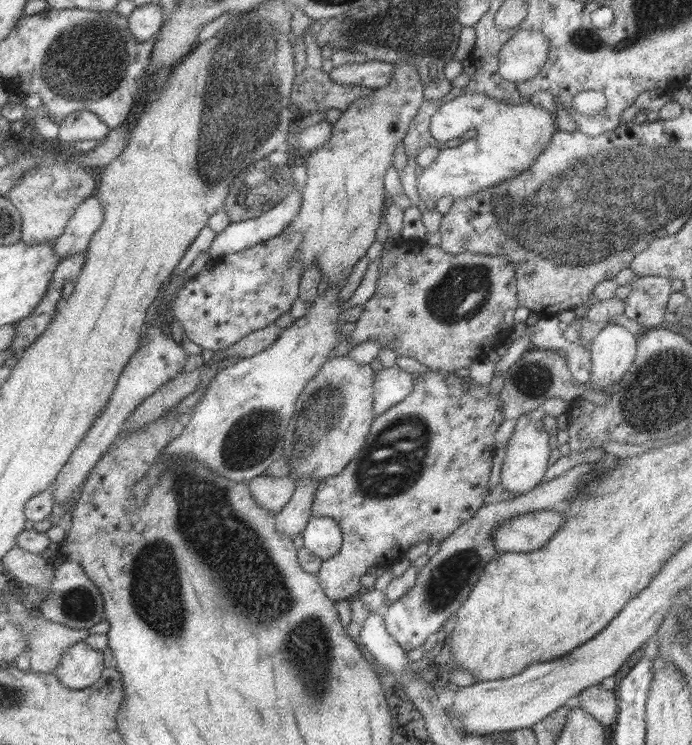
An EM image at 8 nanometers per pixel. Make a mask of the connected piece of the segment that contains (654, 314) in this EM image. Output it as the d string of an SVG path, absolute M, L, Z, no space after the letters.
M639 277L633 291L622 301L623 314L644 328L664 324L669 295L673 292L671 280L662 277Z

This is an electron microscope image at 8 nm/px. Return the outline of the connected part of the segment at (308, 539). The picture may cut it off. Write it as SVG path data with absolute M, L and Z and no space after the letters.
M310 515L301 531L303 547L309 549L321 560L332 558L342 543L342 532L333 518Z

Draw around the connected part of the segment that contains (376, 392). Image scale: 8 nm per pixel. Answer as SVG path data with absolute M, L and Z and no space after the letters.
M397 365L376 372L373 380L373 414L385 412L413 391L414 376Z

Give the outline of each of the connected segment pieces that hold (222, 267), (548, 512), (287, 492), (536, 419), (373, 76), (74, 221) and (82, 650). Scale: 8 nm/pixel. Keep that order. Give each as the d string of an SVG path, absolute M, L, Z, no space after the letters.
M282 231L277 236L269 238L269 240L265 240L265 242L255 244L255 246L241 250L241 252L227 254L223 256L219 262L213 261L214 263L211 265L211 268L204 268L192 279L187 280L181 290L179 290L179 293L177 293L177 296L174 298L174 301L170 306L173 319L181 323L185 336L189 338L191 342L197 344L197 346L201 346L202 350L218 351L219 349L224 349L232 344L235 344L240 340L240 338L243 338L246 334L249 334L254 330L265 328L265 326L273 324L276 318L288 313L291 305L293 304L293 300L298 298L298 287L301 273L299 272L299 262L295 262L295 260L293 260L293 255L295 255L297 247L301 245L301 240L302 234L299 232L286 233L285 231Z
M543 509L509 517L492 531L492 543L497 553L537 550L563 523L558 509Z
M262 474L250 478L247 482L253 500L262 509L277 514L288 503L294 491L294 482L288 475L269 476Z
M541 407L534 408L515 419L515 426L509 435L505 446L505 457L500 469L500 484L505 491L512 494L526 493L536 484L541 483L543 473L547 470L547 458L549 458L548 434L543 429L541 419L545 416Z
M371 58L362 63L332 67L328 75L333 82L343 86L357 85L376 89L387 84L393 69L391 63Z
M95 195L85 198L75 208L74 215L67 221L64 231L53 240L55 255L59 259L65 259L83 253L102 220L103 211Z
M83 640L76 642L60 656L58 667L52 672L63 686L70 689L84 689L91 686L103 670L101 650L93 650Z

